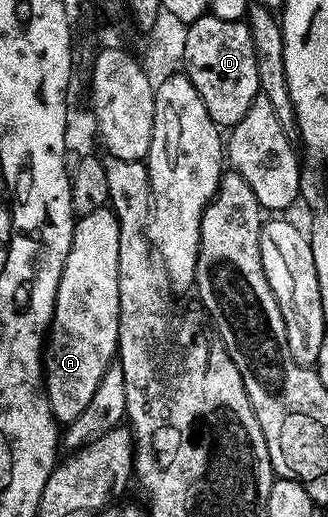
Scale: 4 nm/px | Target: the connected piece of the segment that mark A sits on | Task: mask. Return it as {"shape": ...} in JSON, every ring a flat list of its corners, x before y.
{"shape":[[107,208,88,212,75,221,72,244,68,248,68,260,64,260,64,272,60,276,60,288,56,288,56,304,50,328,44,343,42,368,46,383,46,395,54,418,59,424,69,424,88,408,96,386,104,372,115,361,120,332,119,293,119,239,120,228,113,210]]}

